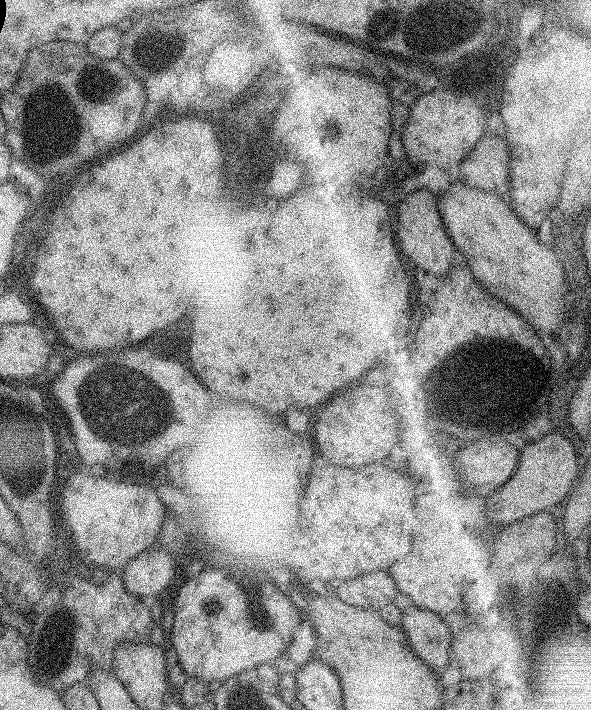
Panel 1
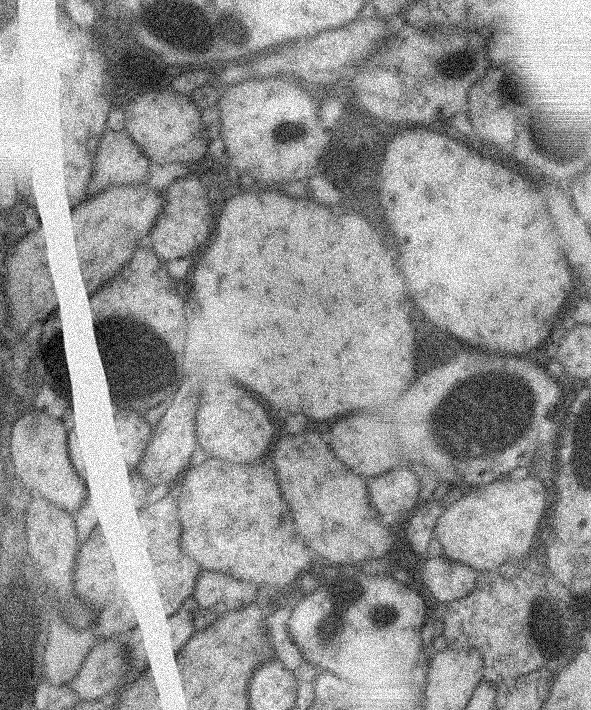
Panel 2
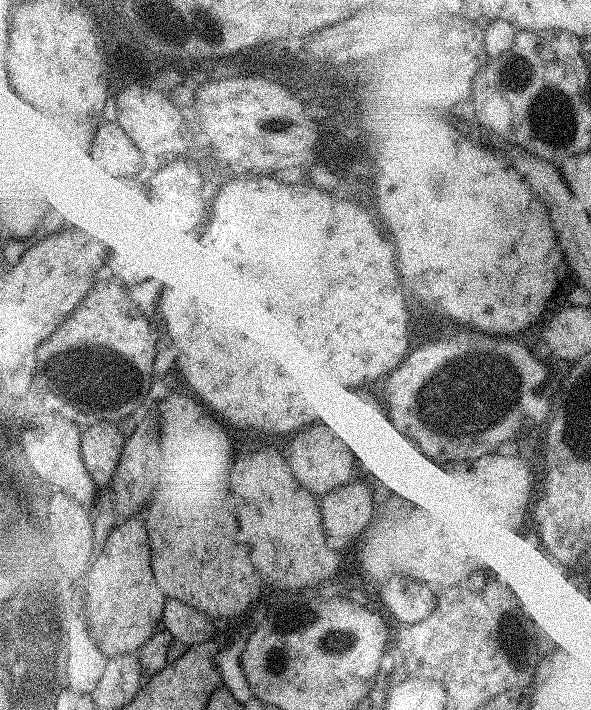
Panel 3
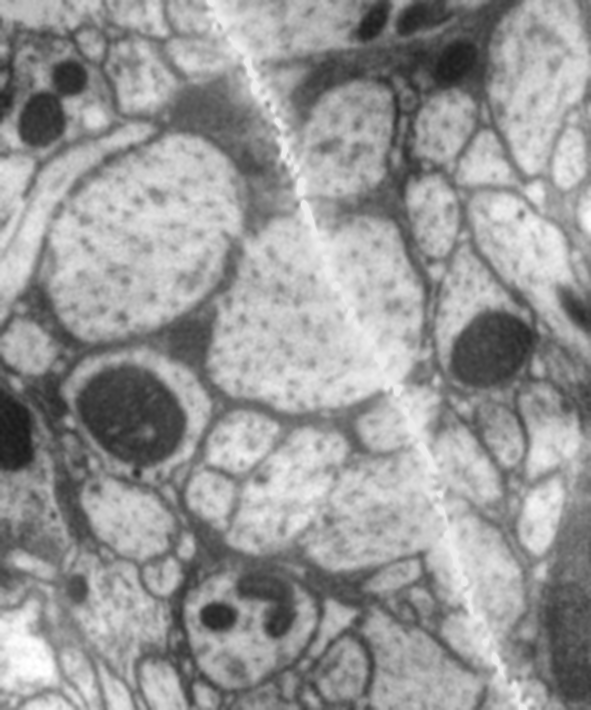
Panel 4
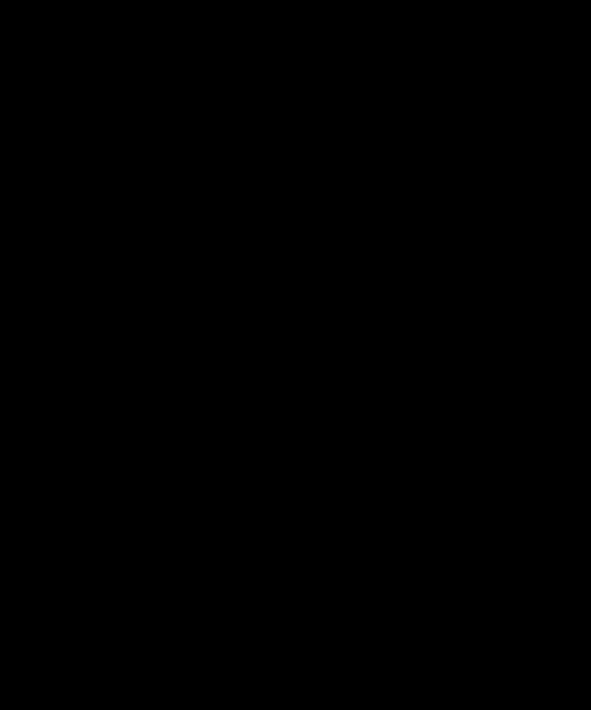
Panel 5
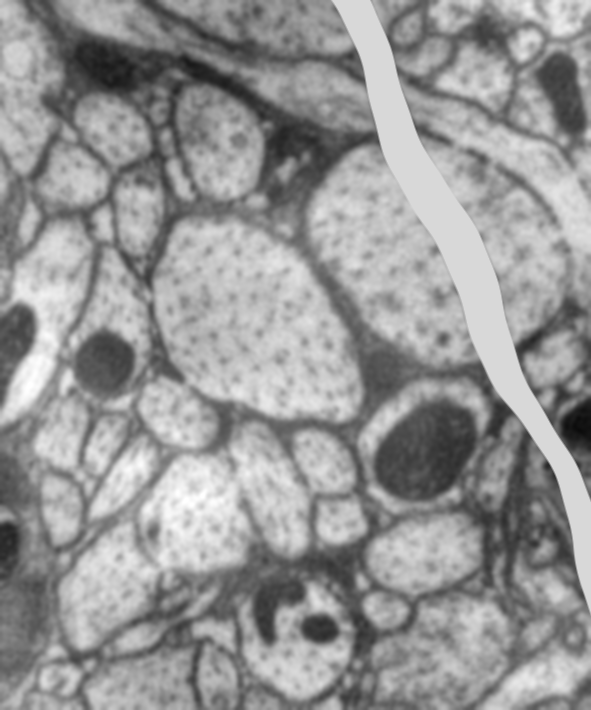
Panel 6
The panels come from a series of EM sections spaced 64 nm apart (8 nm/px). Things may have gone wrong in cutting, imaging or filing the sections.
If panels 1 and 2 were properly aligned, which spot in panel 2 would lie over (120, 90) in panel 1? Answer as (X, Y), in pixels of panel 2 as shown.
(486, 95)

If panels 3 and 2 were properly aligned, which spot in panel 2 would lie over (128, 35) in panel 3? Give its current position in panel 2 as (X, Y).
(140, 41)

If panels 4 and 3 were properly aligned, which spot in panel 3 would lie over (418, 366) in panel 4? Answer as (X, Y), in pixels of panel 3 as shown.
(174, 372)

